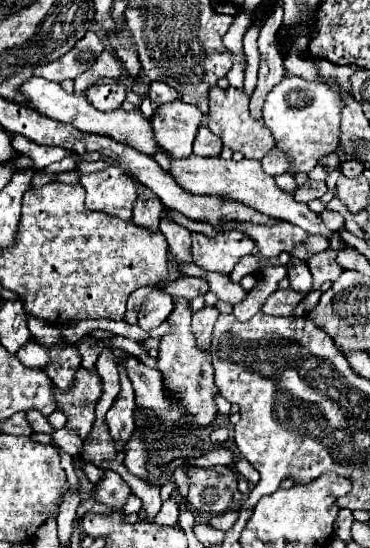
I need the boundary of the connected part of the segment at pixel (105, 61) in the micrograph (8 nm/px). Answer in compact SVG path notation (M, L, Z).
M104 51L88 71L84 71L82 75L78 75L74 79L74 91L76 93L84 93L86 87L98 83L100 79L106 79L108 77L108 79L120 81L124 75L126 75L126 69L124 69L122 61L116 59L114 53Z

